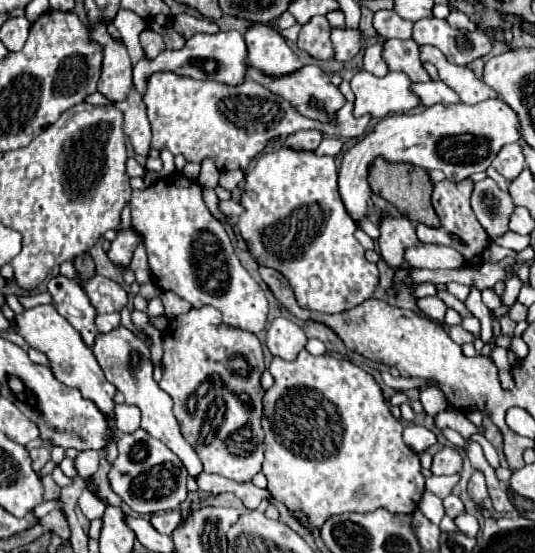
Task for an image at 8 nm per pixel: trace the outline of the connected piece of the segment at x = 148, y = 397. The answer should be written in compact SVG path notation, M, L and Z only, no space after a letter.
M117 327L117 329L109 331L107 335L97 335L95 345L93 345L93 355L99 363L99 367L103 369L107 381L111 381L125 395L125 403L127 405L133 403L141 409L141 427L145 431L149 431L149 435L163 441L173 453L177 453L179 459L183 461L183 465L187 467L189 475L197 477L203 471L203 465L201 465L197 453L193 451L193 447L183 439L183 435L179 431L177 419L171 411L171 407L173 407L171 397L153 379L153 363L149 359L149 347L141 339L137 339L129 329Z

